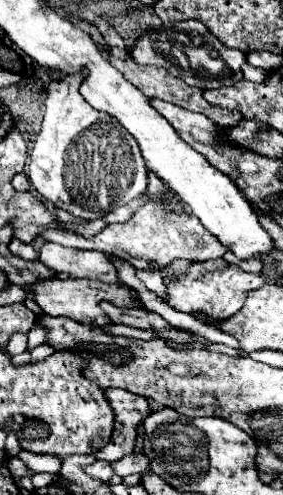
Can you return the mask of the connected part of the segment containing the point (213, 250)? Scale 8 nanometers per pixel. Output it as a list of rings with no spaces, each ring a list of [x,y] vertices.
[[[147,201],[129,221],[107,225],[93,239],[85,239],[85,237],[79,237],[77,233],[73,235],[67,231],[43,231],[41,237],[45,241],[61,243],[65,247],[97,249],[107,255],[117,255],[119,259],[131,263],[135,269],[147,269],[147,271],[161,271],[177,259],[187,259],[187,261],[221,259],[227,251],[227,247],[215,235],[211,235],[195,215],[189,215],[189,213],[175,215],[165,211],[159,203],[153,203],[153,201]]]

